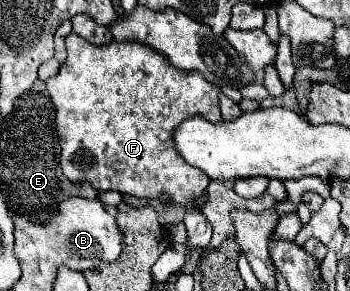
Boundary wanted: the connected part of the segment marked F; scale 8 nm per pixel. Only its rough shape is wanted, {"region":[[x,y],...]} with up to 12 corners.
{"region":[[66,36],[46,82],[68,180],[194,208],[172,146],[218,88],[138,42]]}

